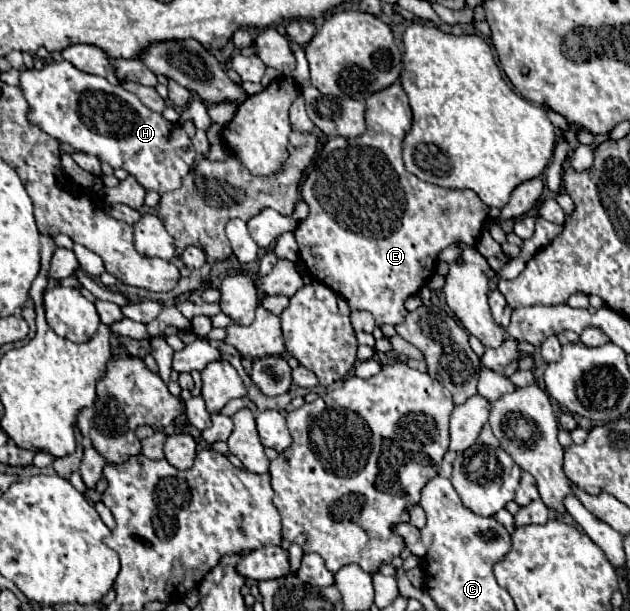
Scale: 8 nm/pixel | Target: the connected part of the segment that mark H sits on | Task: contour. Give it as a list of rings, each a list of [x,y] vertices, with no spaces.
[[[51,62],[45,64],[41,70],[25,68],[21,72],[21,90],[29,104],[27,118],[31,124],[39,126],[45,134],[53,136],[55,140],[73,146],[85,154],[93,154],[113,168],[123,168],[131,176],[135,176],[147,190],[157,190],[159,194],[177,190],[181,186],[183,176],[193,168],[195,162],[195,148],[179,124],[163,120],[161,114],[149,110],[141,104],[141,100],[127,92],[121,84],[109,84],[105,78],[81,72],[71,62]]]

